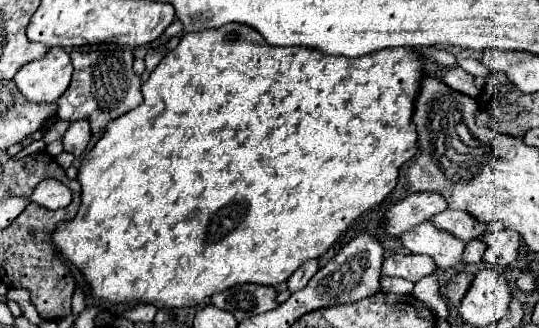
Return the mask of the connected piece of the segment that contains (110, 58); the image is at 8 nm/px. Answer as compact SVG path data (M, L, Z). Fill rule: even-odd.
M72 51L72 65L74 65L74 87L84 89L86 99L78 105L72 105L68 101L68 93L66 91L56 103L58 103L58 117L62 121L78 121L78 119L86 119L90 123L90 129L94 133L94 137L100 137L102 131L106 131L106 125L118 117L122 117L126 111L138 107L142 103L142 81L140 77L134 73L132 69L132 61L134 55L132 51L90 51L90 53L82 53L82 51Z

